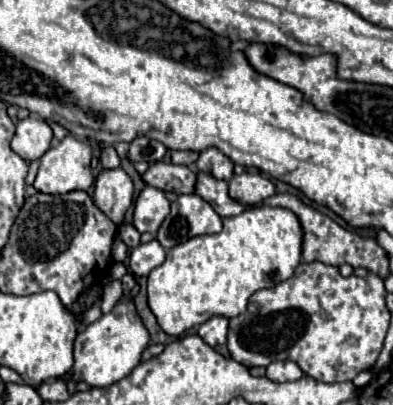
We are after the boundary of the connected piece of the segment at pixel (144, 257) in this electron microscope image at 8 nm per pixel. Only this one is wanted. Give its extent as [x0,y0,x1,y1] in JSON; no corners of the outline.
[128,240,166,278]

